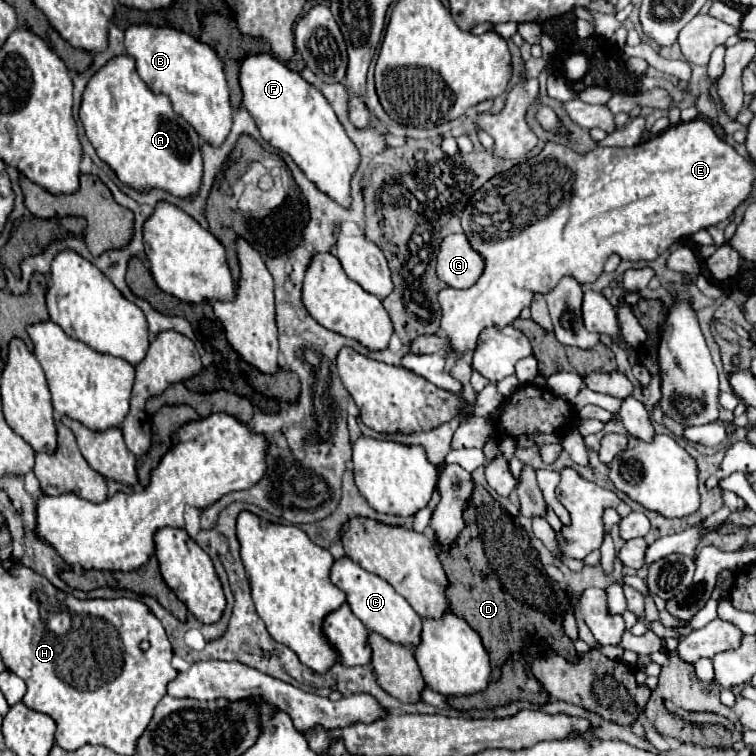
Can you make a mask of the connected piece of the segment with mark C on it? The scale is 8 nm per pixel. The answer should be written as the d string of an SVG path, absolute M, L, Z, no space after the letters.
M343 556L343 558L337 558L331 566L331 582L347 594L347 604L351 606L353 614L369 630L385 636L389 642L395 642L395 644L405 644L405 646L417 646L419 644L421 618L409 606L409 602L399 592L395 592L395 588L387 580L379 578L377 574L363 570L349 556Z

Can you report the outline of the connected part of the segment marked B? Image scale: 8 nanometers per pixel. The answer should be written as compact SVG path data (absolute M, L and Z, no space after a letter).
M133 24L125 30L125 50L135 58L137 72L147 86L153 92L167 94L173 110L177 110L177 114L181 114L197 130L197 134L203 136L203 140L219 146L227 138L233 108L229 104L223 62L209 44L177 28Z

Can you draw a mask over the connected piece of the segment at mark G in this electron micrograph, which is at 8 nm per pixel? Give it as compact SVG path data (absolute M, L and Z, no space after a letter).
M463 232L443 238L437 254L437 276L451 288L469 288L481 276L481 256L469 246Z

